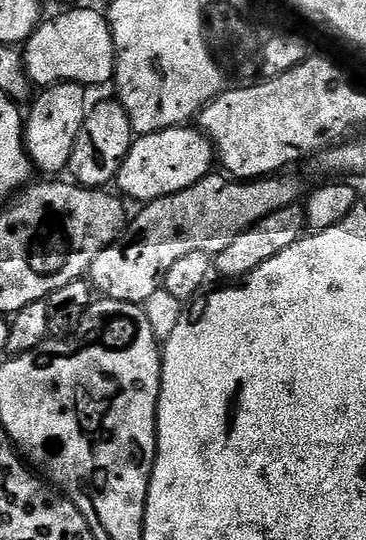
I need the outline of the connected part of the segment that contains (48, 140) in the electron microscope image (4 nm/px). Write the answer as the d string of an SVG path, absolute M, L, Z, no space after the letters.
M58 83L55 87L39 90L37 94L30 112L27 110L24 115L26 153L31 164L46 174L43 176L54 177L57 171L65 172L69 168L72 149L88 110L87 92L77 83Z

